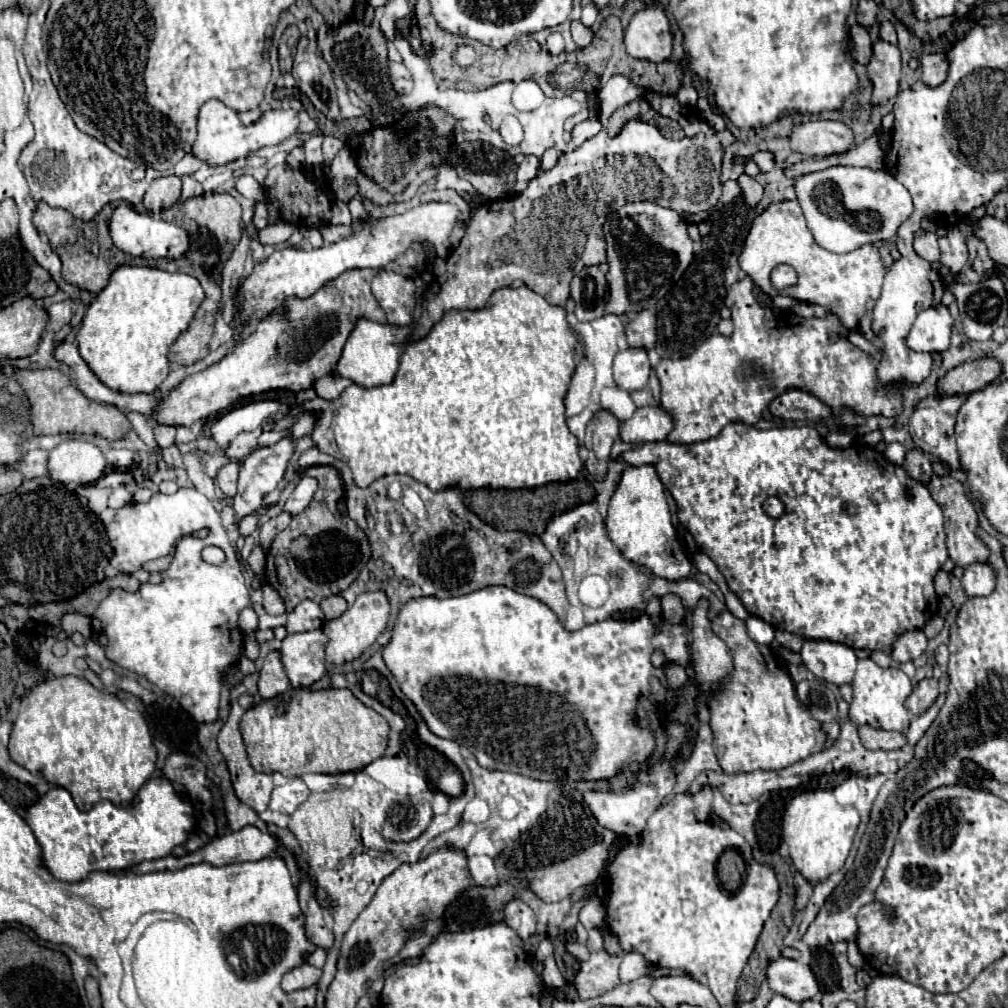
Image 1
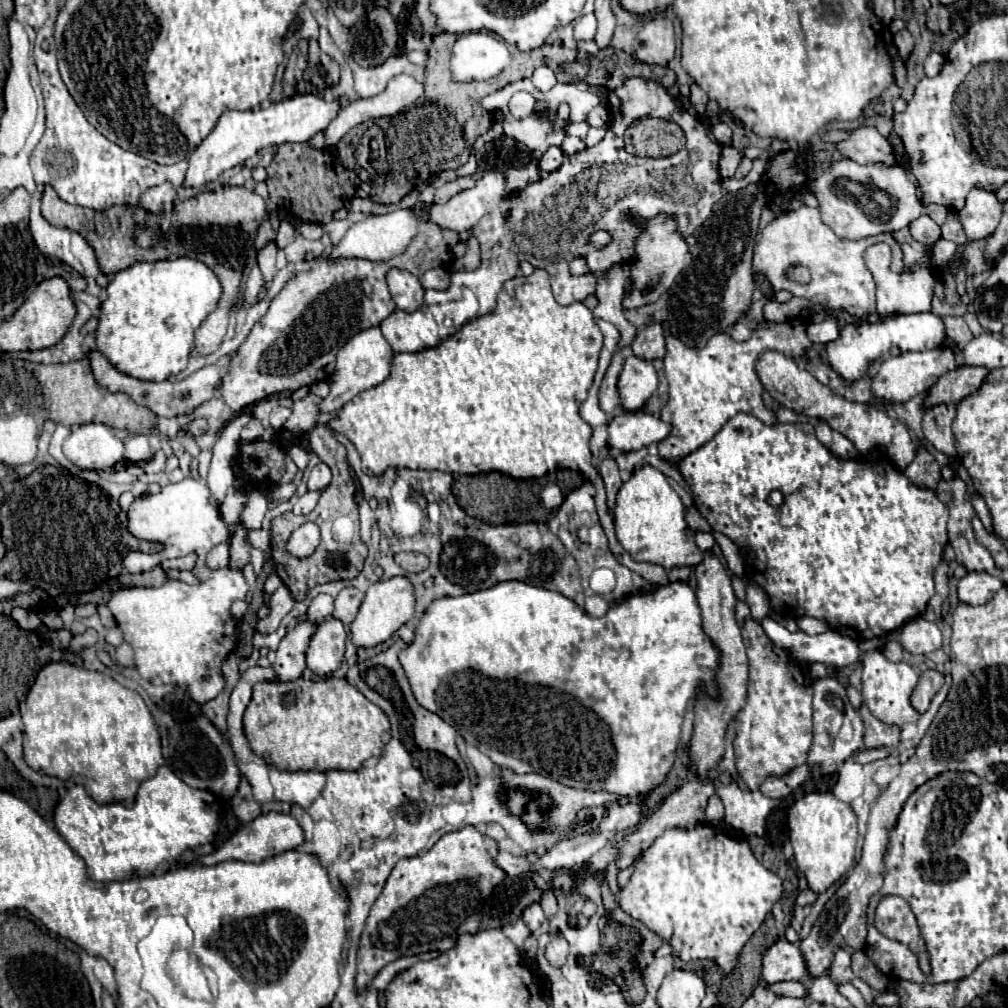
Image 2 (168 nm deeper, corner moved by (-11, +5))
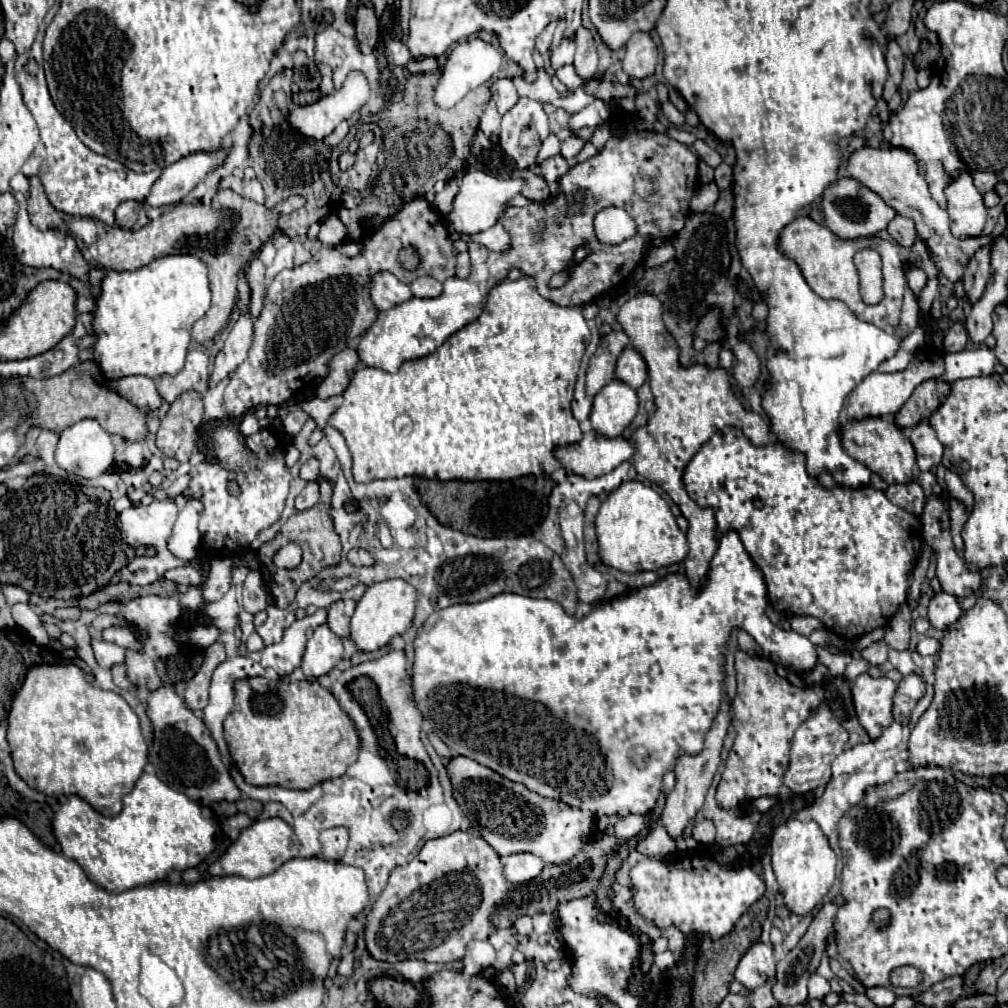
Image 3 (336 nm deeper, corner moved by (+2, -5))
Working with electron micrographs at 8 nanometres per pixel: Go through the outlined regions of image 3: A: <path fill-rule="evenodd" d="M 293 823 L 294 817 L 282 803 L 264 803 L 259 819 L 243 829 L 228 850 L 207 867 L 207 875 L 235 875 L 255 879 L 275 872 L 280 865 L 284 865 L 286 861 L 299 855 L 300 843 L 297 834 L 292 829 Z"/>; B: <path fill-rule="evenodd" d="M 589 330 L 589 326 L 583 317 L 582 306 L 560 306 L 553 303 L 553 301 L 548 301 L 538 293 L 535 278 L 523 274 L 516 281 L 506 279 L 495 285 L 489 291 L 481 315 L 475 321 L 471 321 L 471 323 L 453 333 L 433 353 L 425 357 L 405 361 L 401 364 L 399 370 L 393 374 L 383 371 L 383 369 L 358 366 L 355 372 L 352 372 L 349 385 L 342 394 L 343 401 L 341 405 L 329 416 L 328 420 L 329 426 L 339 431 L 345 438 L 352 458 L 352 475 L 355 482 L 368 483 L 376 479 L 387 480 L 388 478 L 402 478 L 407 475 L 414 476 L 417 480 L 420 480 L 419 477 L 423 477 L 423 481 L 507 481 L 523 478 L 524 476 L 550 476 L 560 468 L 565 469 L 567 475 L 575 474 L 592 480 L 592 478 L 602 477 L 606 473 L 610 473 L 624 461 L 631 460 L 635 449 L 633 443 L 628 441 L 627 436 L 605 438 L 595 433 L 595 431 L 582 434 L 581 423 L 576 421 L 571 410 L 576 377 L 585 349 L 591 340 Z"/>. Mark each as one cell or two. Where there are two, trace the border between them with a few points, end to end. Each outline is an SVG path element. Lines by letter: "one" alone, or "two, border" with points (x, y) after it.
A: two, border (259, 819), (280, 816), (291, 826)
B: two, border (582, 434), (577, 441), (559, 445), (552, 451), (554, 458), (562, 467)

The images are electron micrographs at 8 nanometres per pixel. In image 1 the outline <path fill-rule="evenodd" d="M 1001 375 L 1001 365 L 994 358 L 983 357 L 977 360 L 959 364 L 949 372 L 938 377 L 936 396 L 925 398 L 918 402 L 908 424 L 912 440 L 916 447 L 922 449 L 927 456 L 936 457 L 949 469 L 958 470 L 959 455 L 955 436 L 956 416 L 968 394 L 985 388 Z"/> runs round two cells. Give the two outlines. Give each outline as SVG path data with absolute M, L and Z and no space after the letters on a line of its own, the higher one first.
M983 357L959 364L949 372L938 377L937 392L939 396L968 396L985 388L1001 375L1001 365L994 358Z
M936 395L925 398L921 402L918 402L917 407L914 408L914 413L910 417L909 423L907 423L916 447L922 449L927 456L936 457L937 460L942 461L952 470L960 469L954 428L956 416L965 398L962 395Z

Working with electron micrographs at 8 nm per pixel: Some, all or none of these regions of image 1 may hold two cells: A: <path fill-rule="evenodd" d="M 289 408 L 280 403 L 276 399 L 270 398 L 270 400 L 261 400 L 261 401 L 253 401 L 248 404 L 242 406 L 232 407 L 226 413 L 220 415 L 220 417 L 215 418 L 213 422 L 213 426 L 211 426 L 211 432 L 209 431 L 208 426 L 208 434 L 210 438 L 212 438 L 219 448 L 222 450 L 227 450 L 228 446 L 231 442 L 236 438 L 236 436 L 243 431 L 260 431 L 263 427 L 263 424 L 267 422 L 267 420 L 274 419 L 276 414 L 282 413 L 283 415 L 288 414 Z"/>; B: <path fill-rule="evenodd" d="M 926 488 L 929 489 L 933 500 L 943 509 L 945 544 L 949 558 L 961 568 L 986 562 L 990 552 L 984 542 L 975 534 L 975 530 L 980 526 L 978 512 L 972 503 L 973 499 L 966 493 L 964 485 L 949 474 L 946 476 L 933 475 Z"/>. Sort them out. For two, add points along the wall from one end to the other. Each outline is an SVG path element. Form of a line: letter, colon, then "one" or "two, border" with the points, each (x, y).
A: one
B: one

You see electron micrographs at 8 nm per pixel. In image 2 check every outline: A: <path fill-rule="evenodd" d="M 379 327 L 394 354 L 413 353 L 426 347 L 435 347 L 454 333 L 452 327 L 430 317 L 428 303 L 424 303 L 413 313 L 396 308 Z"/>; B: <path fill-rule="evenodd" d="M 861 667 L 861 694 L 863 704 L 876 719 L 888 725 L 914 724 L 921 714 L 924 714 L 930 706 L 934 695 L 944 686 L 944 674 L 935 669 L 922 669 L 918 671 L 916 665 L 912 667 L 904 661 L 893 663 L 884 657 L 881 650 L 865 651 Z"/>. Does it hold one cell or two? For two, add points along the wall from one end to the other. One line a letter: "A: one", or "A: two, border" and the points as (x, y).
A: one
B: two, border (920, 671), (917, 682), (909, 697), (911, 705), (920, 714)

